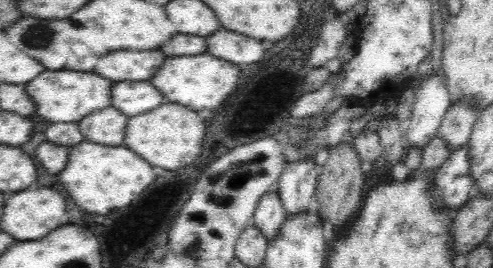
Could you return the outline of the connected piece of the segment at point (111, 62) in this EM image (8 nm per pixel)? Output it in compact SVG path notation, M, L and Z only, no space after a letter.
M113 51L101 57L93 73L109 81L148 81L165 57L159 51Z

